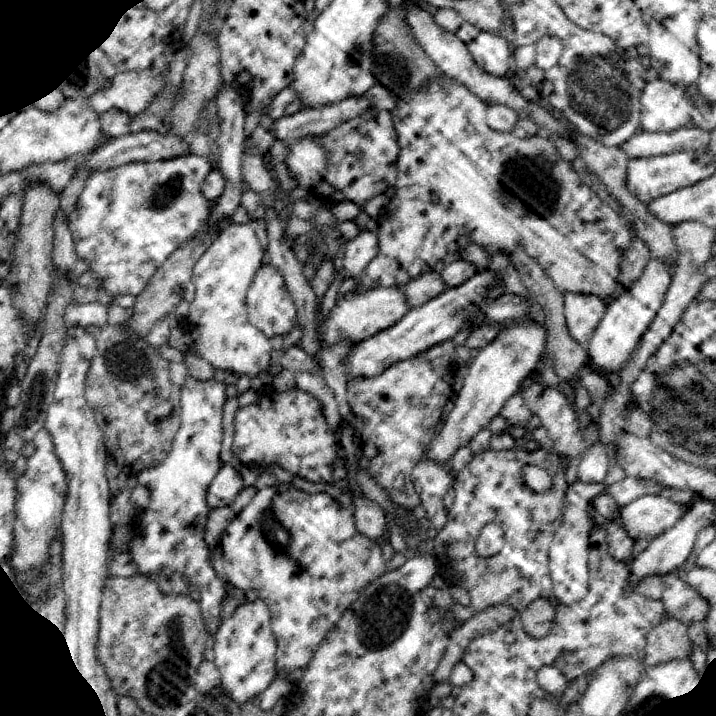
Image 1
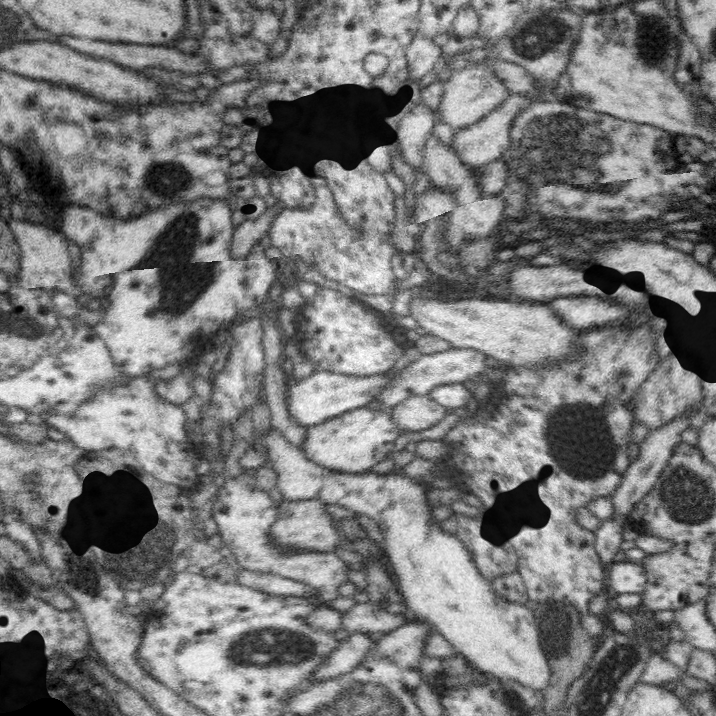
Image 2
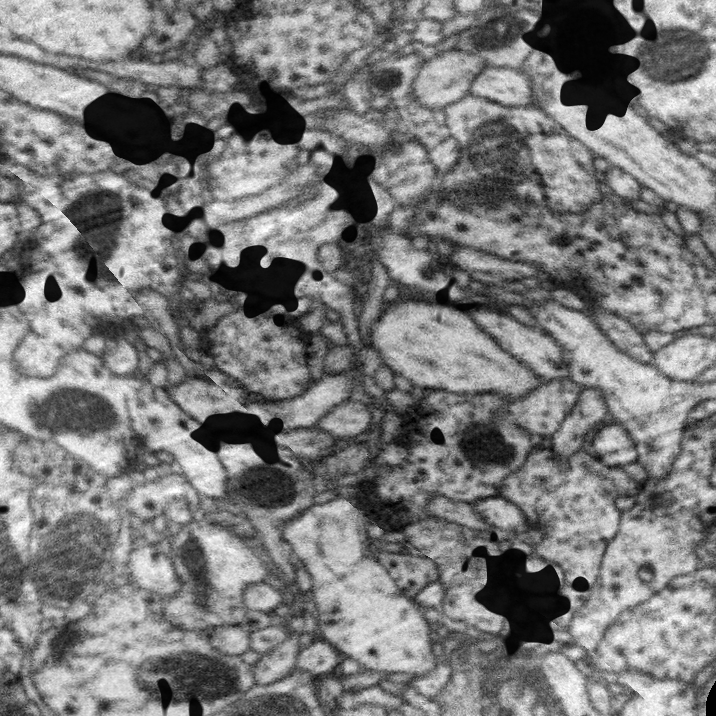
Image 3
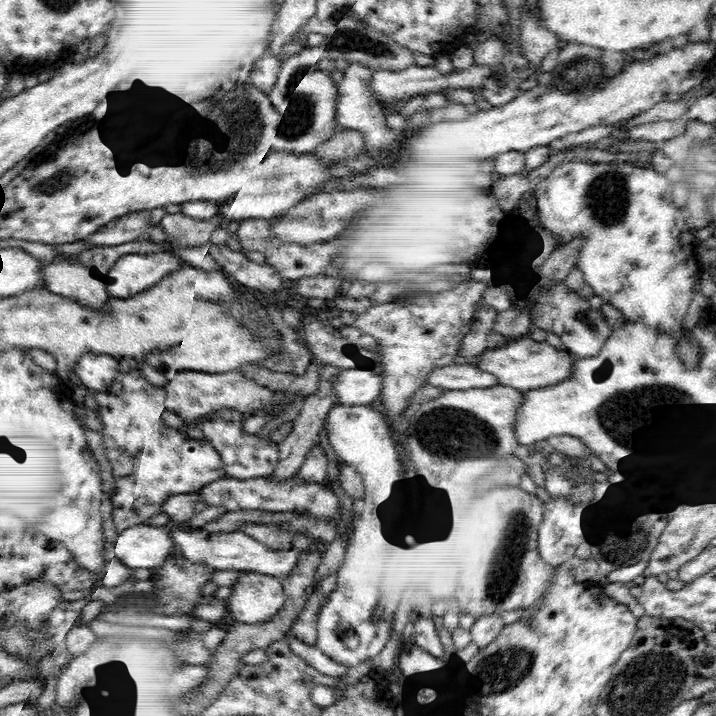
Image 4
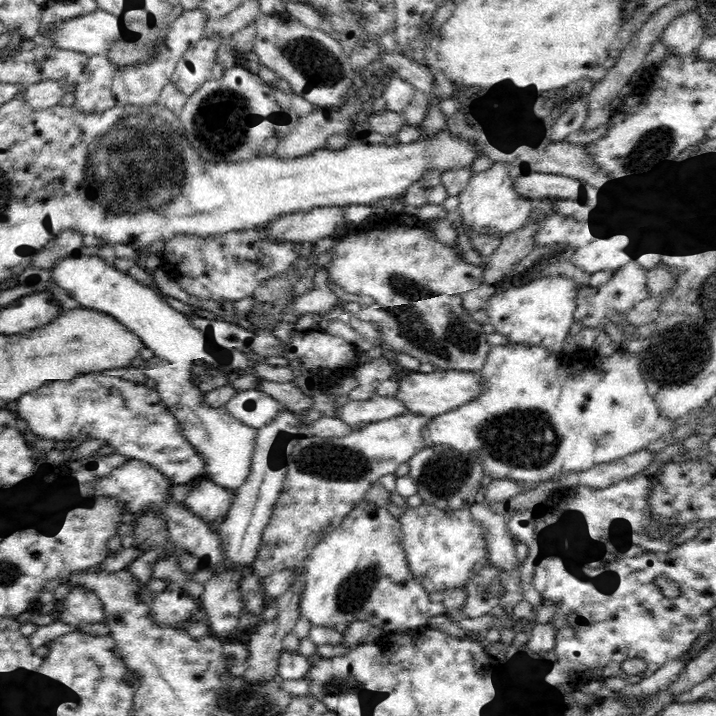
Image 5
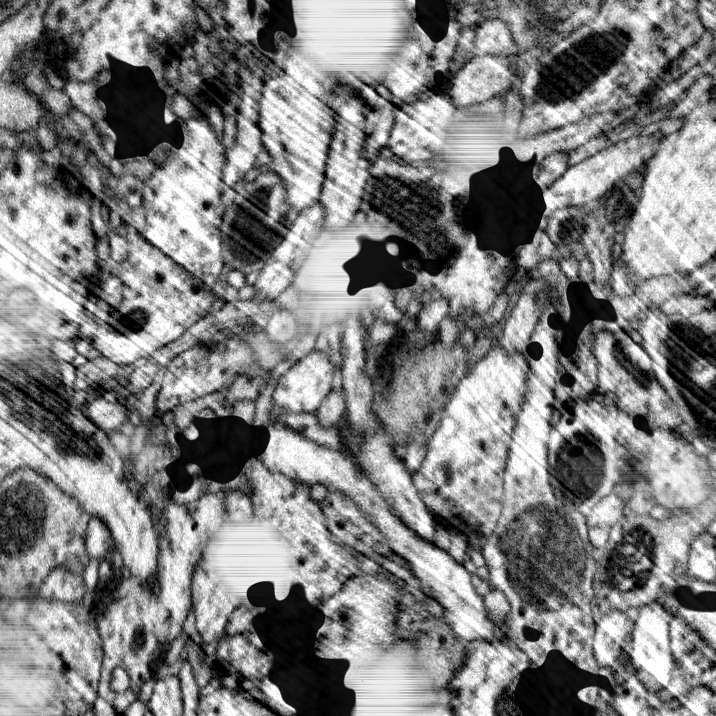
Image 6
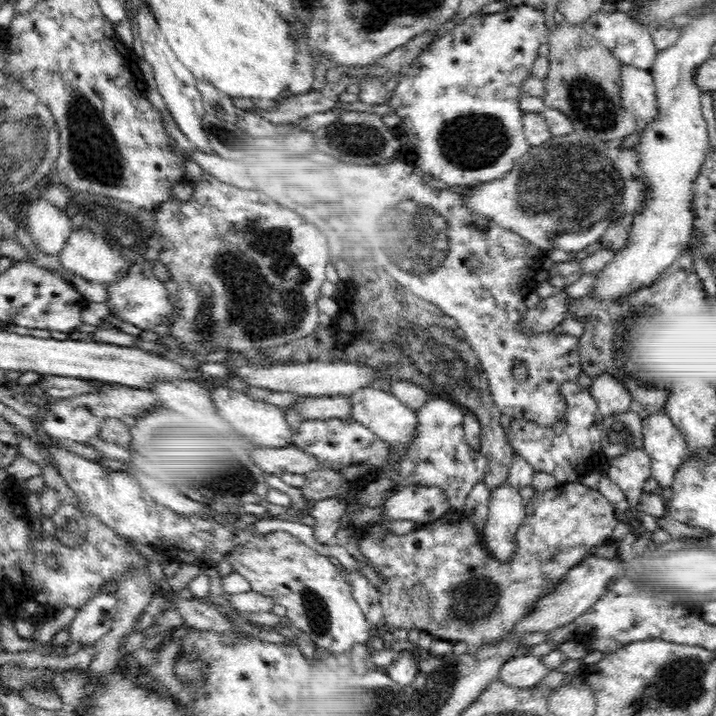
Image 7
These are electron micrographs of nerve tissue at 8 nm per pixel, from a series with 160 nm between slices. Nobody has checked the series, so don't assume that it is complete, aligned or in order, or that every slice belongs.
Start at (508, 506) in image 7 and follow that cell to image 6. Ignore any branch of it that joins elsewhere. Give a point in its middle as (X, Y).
(131, 627)

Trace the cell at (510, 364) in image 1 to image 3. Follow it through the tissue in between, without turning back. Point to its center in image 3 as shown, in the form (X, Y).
(435, 346)

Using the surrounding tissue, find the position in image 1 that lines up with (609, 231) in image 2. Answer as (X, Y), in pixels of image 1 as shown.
(645, 343)

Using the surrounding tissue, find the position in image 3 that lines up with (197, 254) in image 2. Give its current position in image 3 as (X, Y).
(126, 239)

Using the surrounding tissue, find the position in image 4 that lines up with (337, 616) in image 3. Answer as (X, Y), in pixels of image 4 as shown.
(392, 611)

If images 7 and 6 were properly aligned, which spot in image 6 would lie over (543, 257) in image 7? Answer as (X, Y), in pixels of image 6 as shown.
(484, 542)

